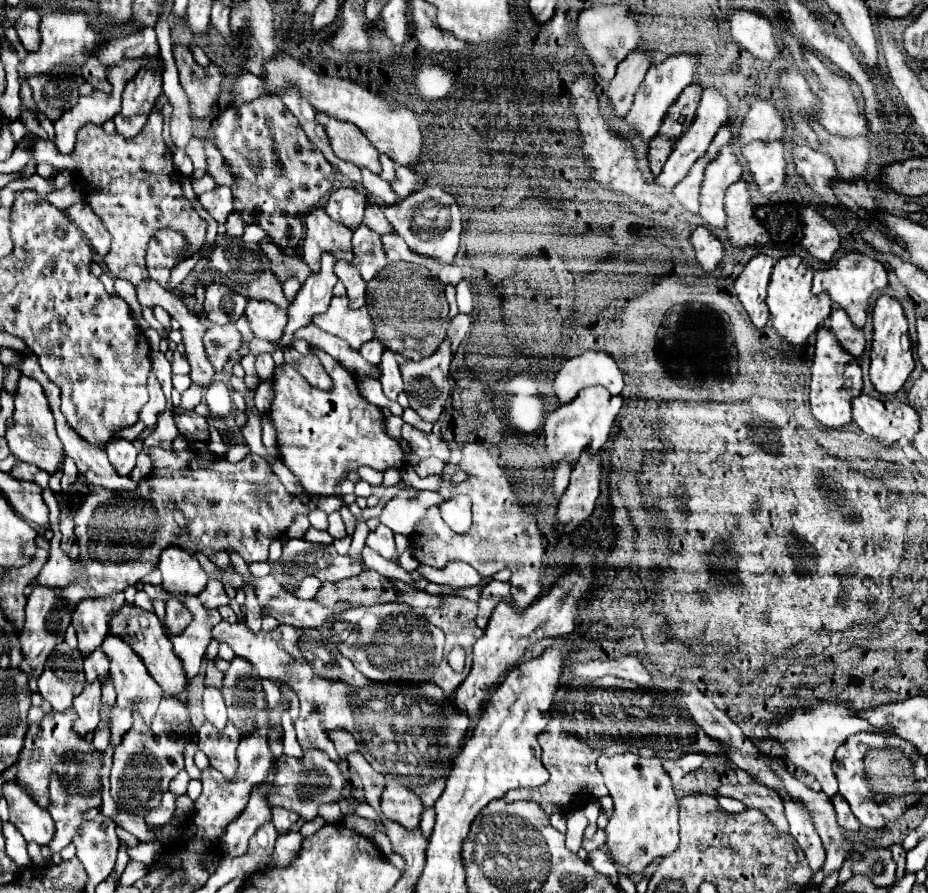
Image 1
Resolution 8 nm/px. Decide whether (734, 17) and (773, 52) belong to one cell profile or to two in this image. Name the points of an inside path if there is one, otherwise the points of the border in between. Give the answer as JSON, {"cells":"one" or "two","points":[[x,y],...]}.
{"cells":"one","points":[[756,31]]}

